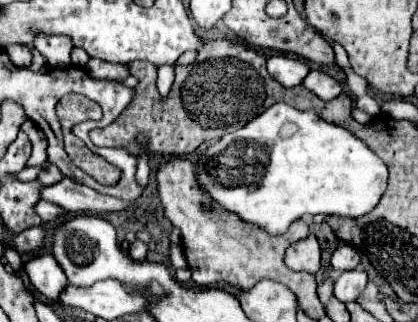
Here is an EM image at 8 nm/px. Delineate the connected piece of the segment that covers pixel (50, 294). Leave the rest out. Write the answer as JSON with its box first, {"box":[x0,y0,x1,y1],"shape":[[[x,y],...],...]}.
{"box":[24,253,68,301],"shape":[[[48,253],[32,257],[24,265],[24,271],[26,271],[32,287],[48,301],[58,301],[64,287],[68,287],[68,279],[66,279],[62,267]]]}

